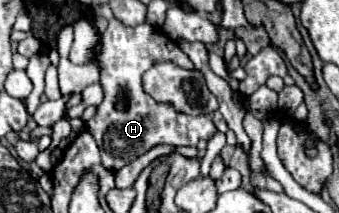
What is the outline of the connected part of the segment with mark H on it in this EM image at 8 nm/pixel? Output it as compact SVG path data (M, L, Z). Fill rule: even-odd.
M110 19L108 29L100 37L102 37L102 45L98 51L98 65L100 65L100 85L104 89L104 101L96 107L96 115L86 123L86 129L96 139L102 155L102 165L106 169L118 171L122 169L122 165L128 165L130 161L134 161L134 157L140 157L142 153L146 153L146 149L160 143L174 145L174 147L178 145L196 147L200 139L208 141L218 131L210 115L186 117L170 109L170 105L158 105L156 101L150 101L150 97L146 97L140 77L152 63L174 61L176 65L182 65L186 69L194 67L192 61L180 51L180 47L172 39L168 39L162 31L158 33L160 39L156 43L156 49L154 45L148 45L152 39L152 31L146 31L146 23L128 27L128 25L122 25L118 19ZM136 39L142 41L140 43L142 47L136 45ZM138 49L144 49L146 53L136 53Z

